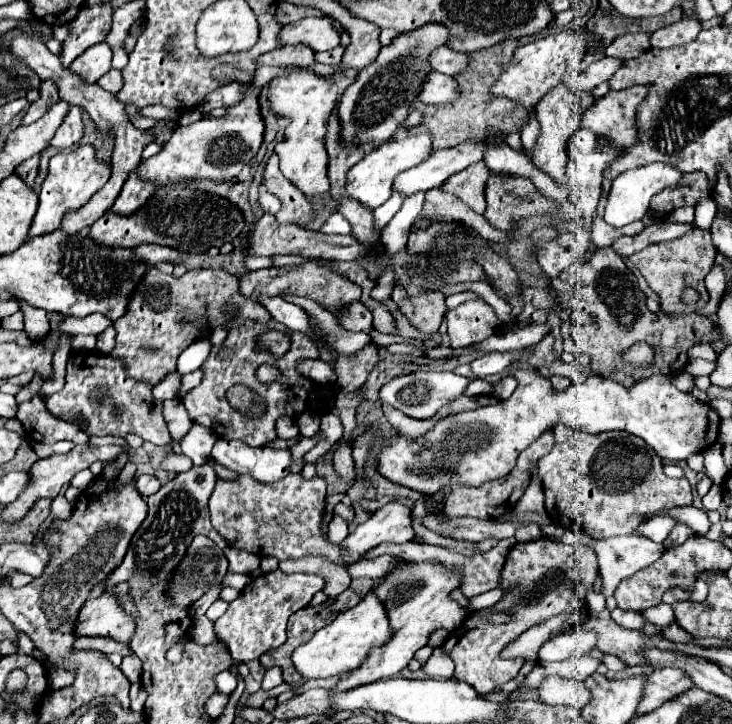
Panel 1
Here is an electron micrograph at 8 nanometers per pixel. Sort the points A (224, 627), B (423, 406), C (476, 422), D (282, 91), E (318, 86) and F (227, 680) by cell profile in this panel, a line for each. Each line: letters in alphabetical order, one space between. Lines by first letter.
A
B
C
D E
F

